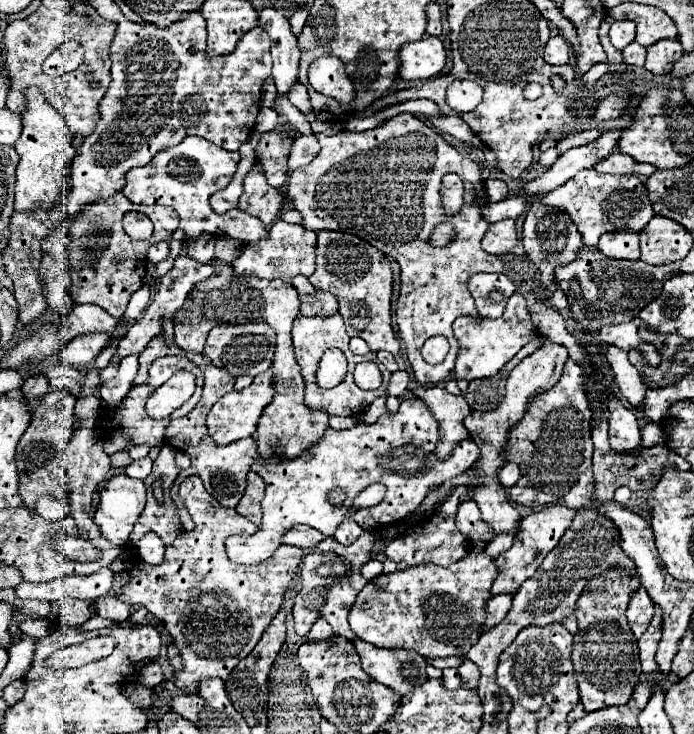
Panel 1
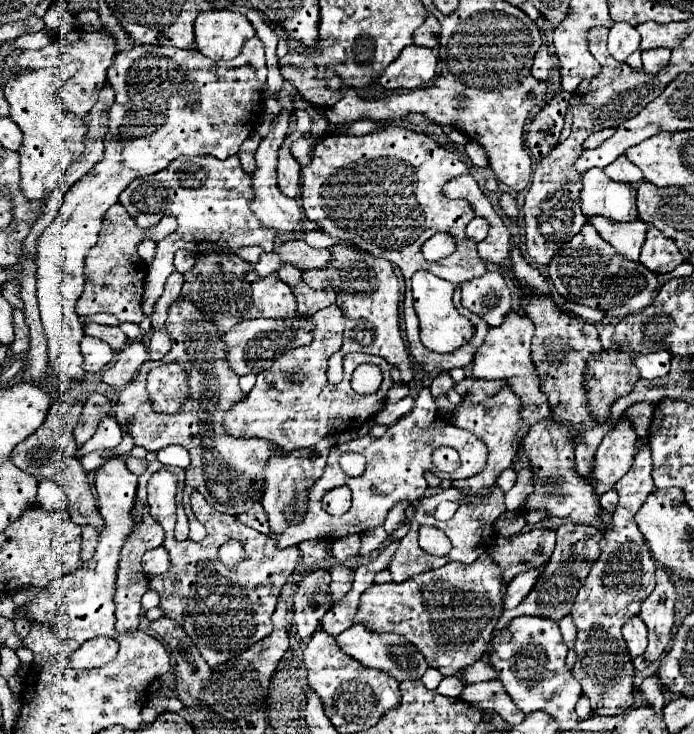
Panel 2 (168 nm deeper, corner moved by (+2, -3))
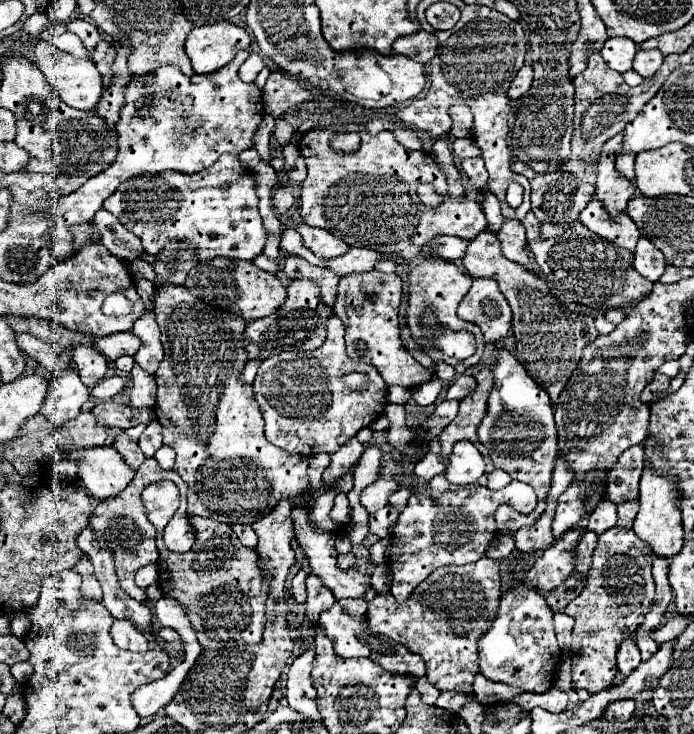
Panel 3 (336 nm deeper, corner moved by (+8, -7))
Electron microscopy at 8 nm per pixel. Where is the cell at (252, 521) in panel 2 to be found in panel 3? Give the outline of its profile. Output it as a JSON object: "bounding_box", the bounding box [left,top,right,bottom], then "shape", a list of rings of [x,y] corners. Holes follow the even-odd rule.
{"bounding_box":[231,525,257,549],"shape":[[[233,525],[231,529],[233,529],[233,533],[239,537],[239,541],[241,541],[245,547],[255,549],[257,537],[255,537],[255,531],[251,529],[251,525]]]}

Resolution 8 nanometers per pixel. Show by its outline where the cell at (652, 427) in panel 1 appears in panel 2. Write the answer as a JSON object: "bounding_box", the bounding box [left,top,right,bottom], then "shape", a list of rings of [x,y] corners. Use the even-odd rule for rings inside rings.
{"bounding_box":[571,443,655,715],"shape":[[[645,443],[629,473],[613,487],[619,493],[619,505],[609,521],[609,533],[605,533],[601,539],[601,557],[589,571],[589,577],[581,585],[571,609],[571,617],[577,627],[577,659],[571,671],[583,687],[583,695],[589,697],[595,715],[621,715],[635,703],[635,667],[621,635],[621,627],[631,615],[639,613],[641,601],[649,597],[655,585],[655,561],[645,545],[645,539],[641,537],[641,531],[637,529],[637,523],[633,521],[645,497],[655,489],[651,471],[651,449],[649,443]]]}

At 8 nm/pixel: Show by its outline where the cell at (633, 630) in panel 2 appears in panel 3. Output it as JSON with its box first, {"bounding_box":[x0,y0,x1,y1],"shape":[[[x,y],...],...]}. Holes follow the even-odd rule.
{"bounding_box":[617,639,641,677],"shape":[[[625,639],[617,651],[617,669],[621,671],[623,677],[629,677],[637,669],[639,663],[641,663],[641,653],[639,653],[637,645],[631,643],[629,639]]]}

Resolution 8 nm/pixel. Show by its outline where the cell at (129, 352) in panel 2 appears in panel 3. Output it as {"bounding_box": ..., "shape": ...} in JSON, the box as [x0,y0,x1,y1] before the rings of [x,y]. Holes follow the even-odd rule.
{"bounding_box":[91,377,129,401],"shape":[[[105,377],[103,381],[99,381],[93,389],[91,395],[99,401],[109,401],[111,397],[115,397],[117,393],[121,393],[127,387],[129,379],[127,377]]]}

